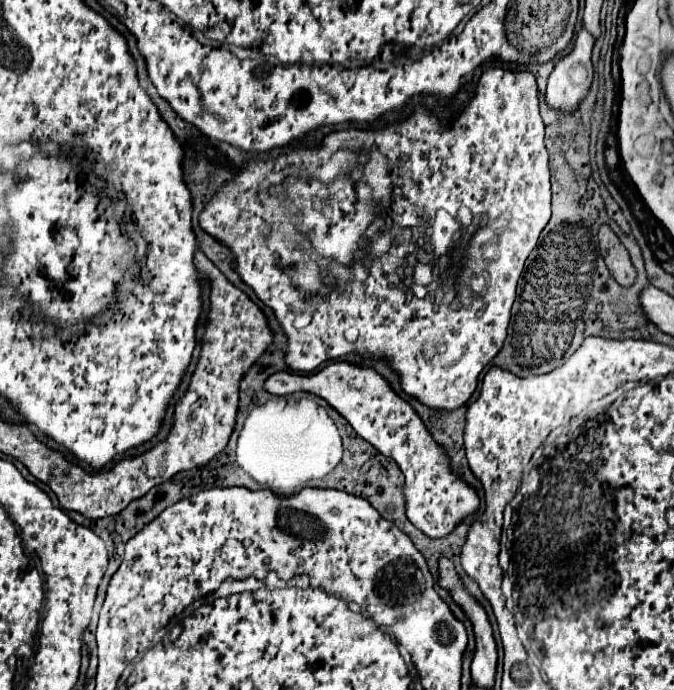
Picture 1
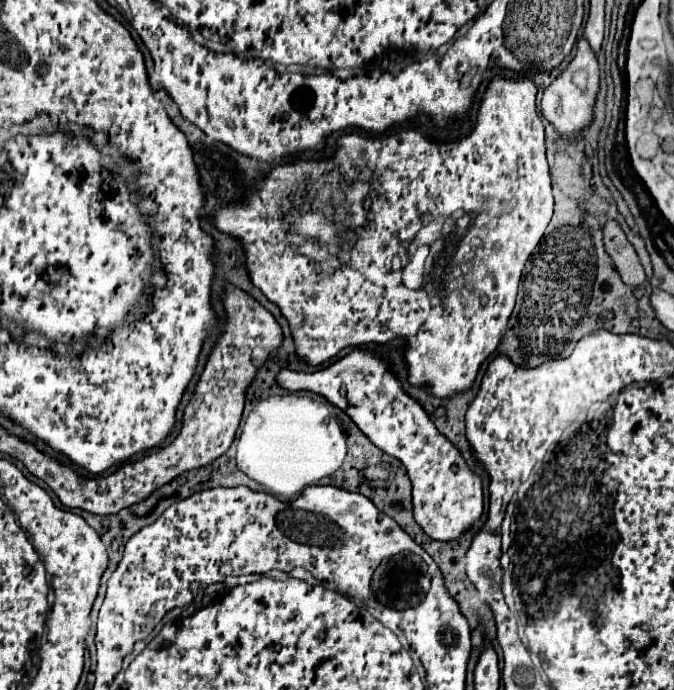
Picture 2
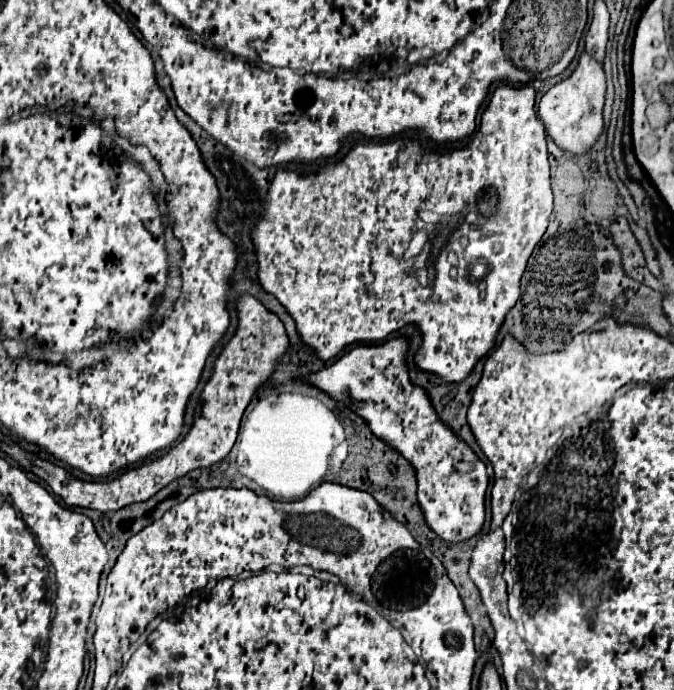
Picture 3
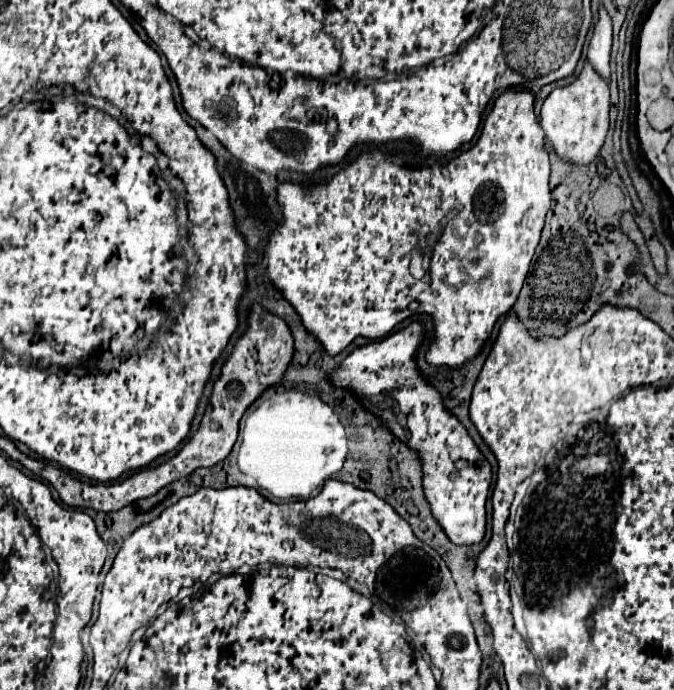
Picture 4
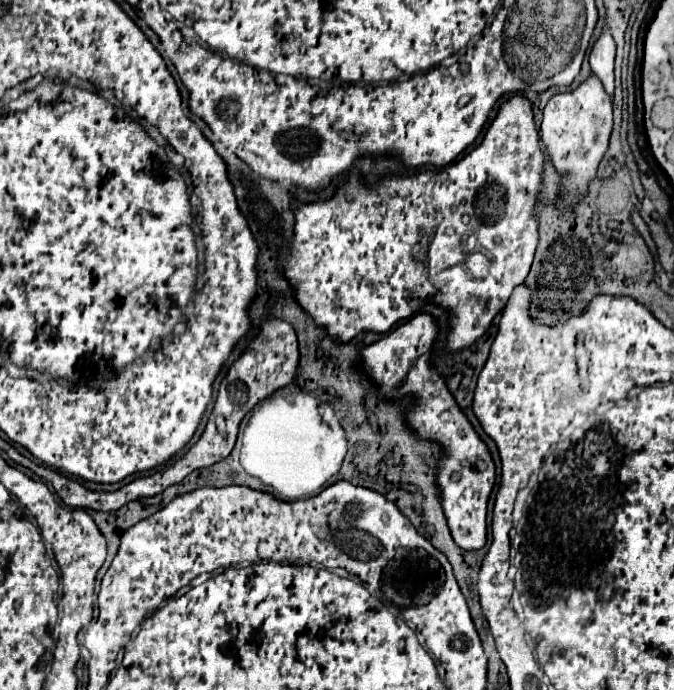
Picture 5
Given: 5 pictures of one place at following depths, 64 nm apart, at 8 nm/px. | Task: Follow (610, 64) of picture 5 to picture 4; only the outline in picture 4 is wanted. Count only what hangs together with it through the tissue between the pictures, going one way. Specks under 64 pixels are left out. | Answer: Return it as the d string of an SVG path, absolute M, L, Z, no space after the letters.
M600 8L600 20L594 28L594 36L588 46L588 62L610 84L610 52L612 52L612 24L604 8Z

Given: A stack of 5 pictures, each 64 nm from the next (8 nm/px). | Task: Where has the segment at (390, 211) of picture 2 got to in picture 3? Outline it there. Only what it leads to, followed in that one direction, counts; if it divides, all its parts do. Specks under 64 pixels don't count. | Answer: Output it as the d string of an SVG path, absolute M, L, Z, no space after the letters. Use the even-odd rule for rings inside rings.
M500 86L500 88L496 88L486 112L482 114L482 122L480 122L478 132L474 134L470 144L464 148L450 148L448 152L424 152L416 140L396 140L390 144L366 144L366 146L360 144L360 146L352 148L344 160L340 160L336 164L328 164L324 170L320 170L320 174L298 176L294 172L284 172L284 170L276 174L276 178L270 184L270 194L268 194L266 208L264 208L264 218L258 220L258 224L252 232L252 238L256 244L256 254L258 254L258 266L260 266L258 278L260 278L260 284L264 286L264 290L274 294L280 300L280 304L292 314L292 318L296 320L302 342L308 344L310 348L314 348L322 360L336 358L338 352L344 350L344 346L358 342L358 340L384 340L390 332L404 328L408 322L414 322L420 326L422 336L424 336L422 348L416 352L416 364L428 372L442 376L448 382L460 382L470 374L474 364L494 346L500 324L504 322L508 310L516 304L516 300L520 296L520 278L526 270L526 262L528 262L532 250L536 248L536 244L540 242L542 234L546 232L548 216L552 212L546 130L544 130L542 120L534 112L534 98L536 98L536 92L530 86L524 86L524 88ZM472 208L478 208L478 214L480 214L478 234L476 234L478 238L476 240L462 240L462 256L446 256L446 270L444 272L442 272L442 268L436 270L436 278L434 278L432 286L430 284L422 286L418 280L410 278L406 274L408 262L404 262L404 256L400 256L400 254L404 254L412 236L422 228L422 220L420 220L418 212L434 210L441 215L451 215L466 212Z

